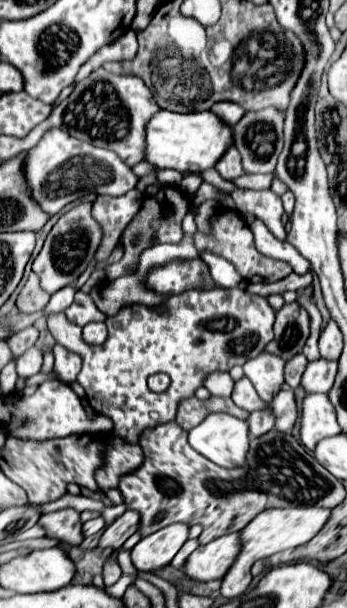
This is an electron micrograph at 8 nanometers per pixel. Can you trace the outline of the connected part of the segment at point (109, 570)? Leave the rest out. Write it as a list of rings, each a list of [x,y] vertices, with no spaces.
[[[118,550],[112,552],[112,556],[106,560],[104,564],[104,570],[102,570],[102,578],[104,578],[104,584],[106,586],[112,586],[116,584],[116,580],[122,576],[122,570],[120,570],[120,564],[118,564]]]

